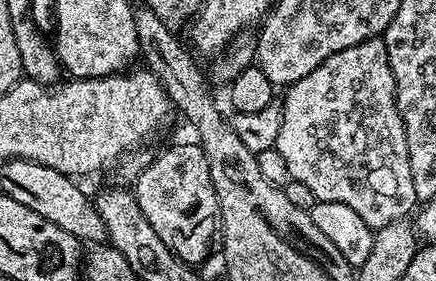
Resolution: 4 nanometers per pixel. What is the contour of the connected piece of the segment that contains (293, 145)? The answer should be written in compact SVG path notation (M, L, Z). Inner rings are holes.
M373 37L371 41L356 43L344 51L336 51L336 55L324 59L324 63L320 63L320 67L316 67L316 71L304 75L304 79L289 85L285 93L286 98L281 98L280 101L282 122L280 123L280 133L276 135L274 148L280 151L280 156L284 158L284 163L288 163L290 179L308 186L312 190L315 201L348 203L348 207L352 207L352 211L356 211L356 215L360 215L360 219L364 219L364 223L368 223L370 228L375 231L384 228L390 221L397 221L403 215L406 215L406 212L410 209L410 204L415 204L416 198L412 187L412 167L408 163L408 139L406 138L404 123L400 119L400 111L396 103L394 76L392 75L392 67L388 63L385 40L382 37Z

